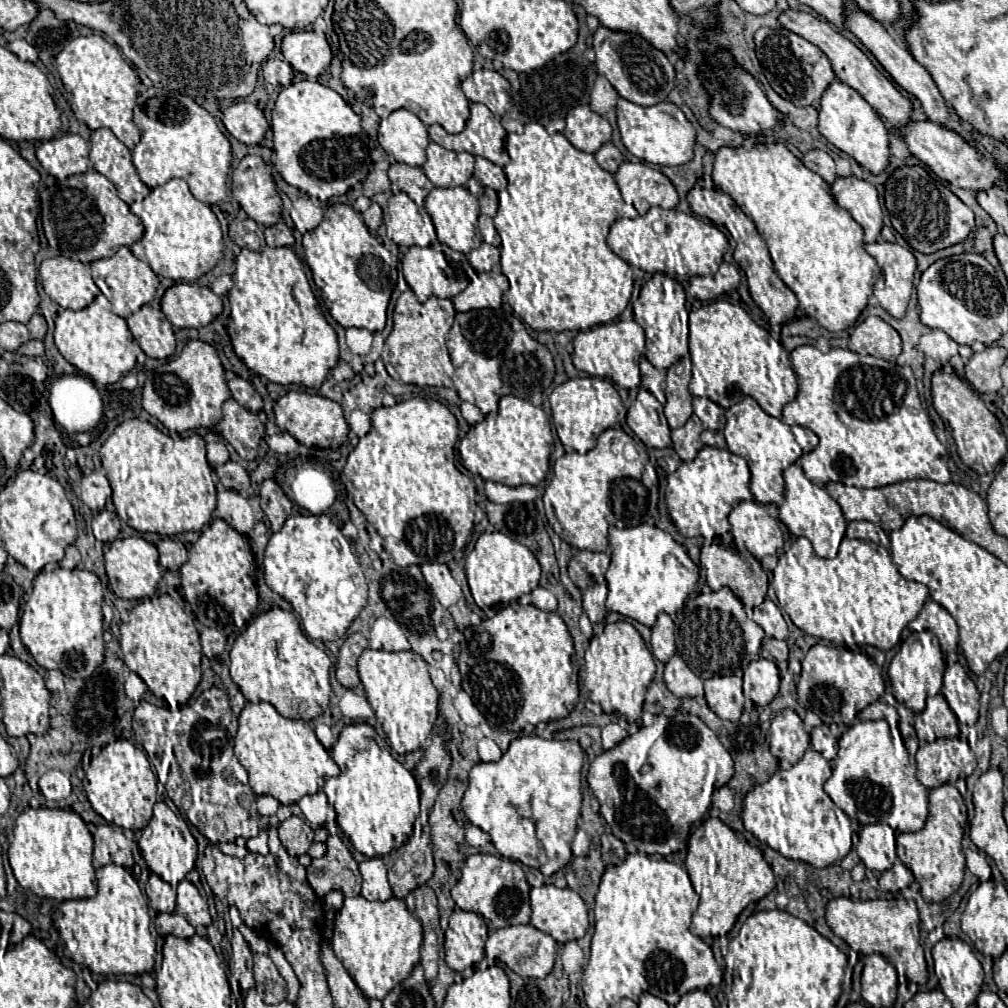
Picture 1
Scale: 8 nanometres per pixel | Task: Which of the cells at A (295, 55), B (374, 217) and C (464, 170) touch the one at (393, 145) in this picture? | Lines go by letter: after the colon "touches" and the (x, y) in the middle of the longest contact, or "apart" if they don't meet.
A: apart
B: apart
C: touches (425, 154)

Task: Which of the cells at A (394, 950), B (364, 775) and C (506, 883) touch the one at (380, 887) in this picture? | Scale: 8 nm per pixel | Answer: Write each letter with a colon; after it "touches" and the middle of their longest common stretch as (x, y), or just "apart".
A: touches (374, 900)
B: touches (374, 856)
C: apart

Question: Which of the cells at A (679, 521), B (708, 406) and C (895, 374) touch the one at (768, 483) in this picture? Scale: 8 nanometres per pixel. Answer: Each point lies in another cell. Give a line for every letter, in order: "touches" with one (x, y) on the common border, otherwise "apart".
A: touches (747, 467)
B: touches (725, 420)
C: touches (785, 422)

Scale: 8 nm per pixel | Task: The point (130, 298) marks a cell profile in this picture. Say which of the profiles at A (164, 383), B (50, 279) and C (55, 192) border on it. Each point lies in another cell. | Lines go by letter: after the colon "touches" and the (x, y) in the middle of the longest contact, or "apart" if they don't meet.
A: apart
B: touches (93, 280)
C: touches (110, 255)

